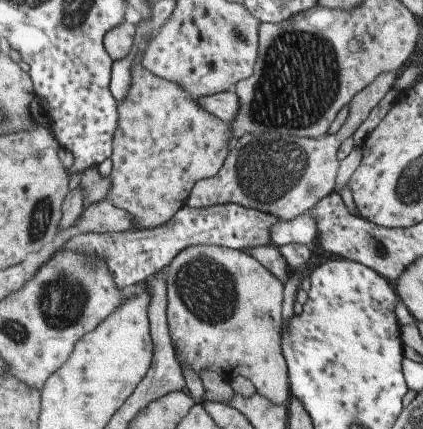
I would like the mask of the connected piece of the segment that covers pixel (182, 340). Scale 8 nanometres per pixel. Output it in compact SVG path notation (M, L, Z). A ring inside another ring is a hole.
M195 245L187 247L181 251L169 266L163 270L167 279L167 325L169 325L171 333L171 341L175 347L175 357L178 363L187 363L193 371L201 374L203 369L211 369L215 373L222 375L225 381L231 381L236 376L242 376L249 379L256 392L267 397L273 405L288 405L290 402L289 379L287 365L281 351L281 327L283 322L283 299L285 291L285 281L277 279L269 269L263 267L255 257L249 255L245 250L236 251L223 246L215 245Z

